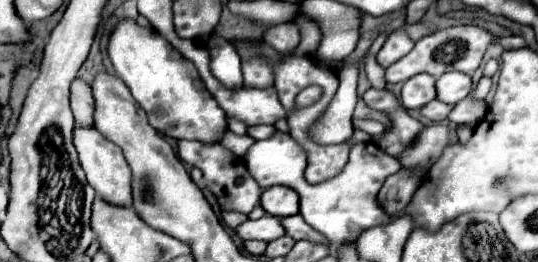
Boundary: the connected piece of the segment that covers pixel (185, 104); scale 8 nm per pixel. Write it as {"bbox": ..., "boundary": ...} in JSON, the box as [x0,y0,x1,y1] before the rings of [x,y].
{"bbox":[107,18,227,144],"boundary":[[[123,18],[115,24],[107,54],[115,66],[117,76],[129,86],[133,98],[147,112],[149,124],[173,138],[203,140],[207,144],[219,142],[227,128],[227,116],[207,92],[197,68],[179,54],[155,28],[139,26],[131,18]]]}

